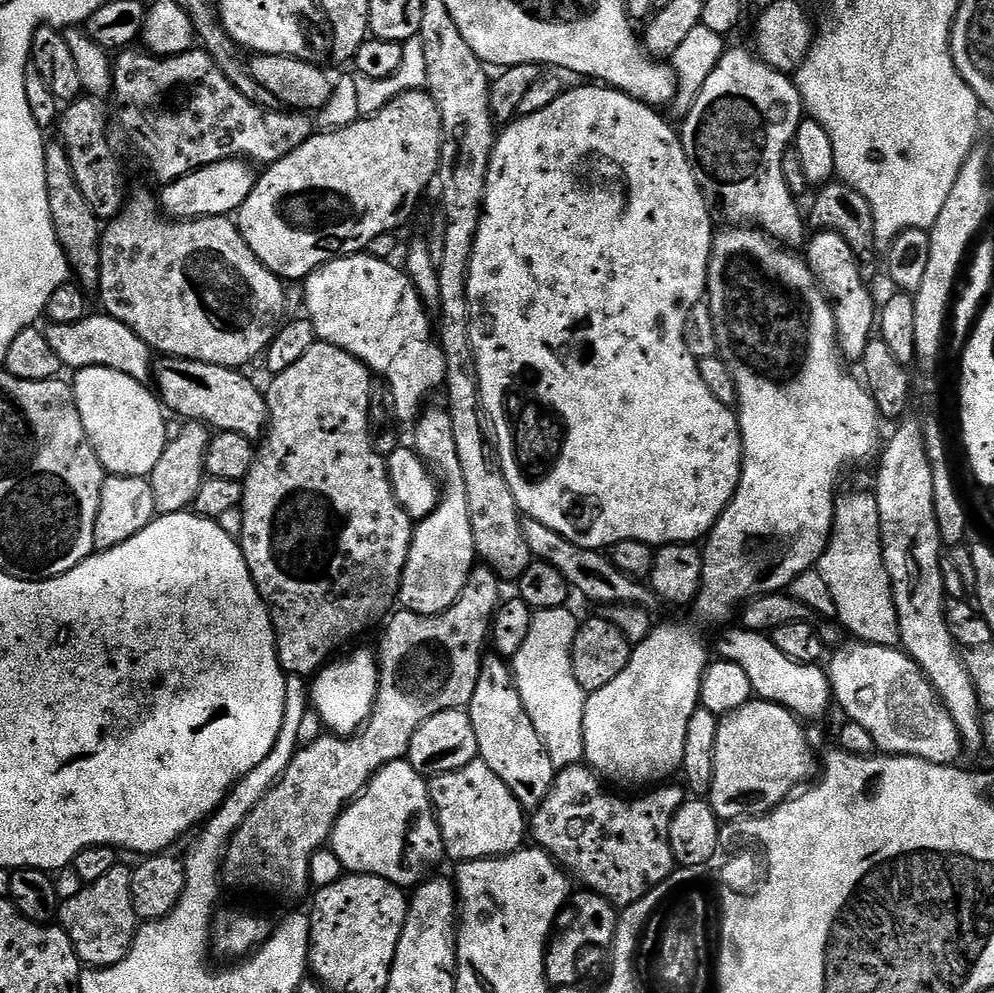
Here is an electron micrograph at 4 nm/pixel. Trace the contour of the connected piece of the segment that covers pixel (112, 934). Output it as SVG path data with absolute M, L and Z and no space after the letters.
M118 862L98 882L84 884L81 892L65 899L58 908L58 924L70 938L81 965L109 968L126 958L136 937L138 917L132 905L132 873L124 862Z

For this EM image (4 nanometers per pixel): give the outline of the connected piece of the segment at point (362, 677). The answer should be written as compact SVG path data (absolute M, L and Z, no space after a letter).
M352 652L345 660L333 659L316 673L310 684L310 704L321 716L323 727L334 736L354 736L363 729L372 716L376 695L380 693L380 666L378 656L372 652Z

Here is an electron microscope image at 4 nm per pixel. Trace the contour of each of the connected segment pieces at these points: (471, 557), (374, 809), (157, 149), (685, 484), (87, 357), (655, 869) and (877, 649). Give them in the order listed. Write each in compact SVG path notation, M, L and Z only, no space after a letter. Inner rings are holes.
M425 407L415 421L416 433L411 447L422 458L429 472L436 477L442 495L436 509L415 525L410 554L400 583L398 604L401 609L433 616L445 612L462 594L468 575L477 563L474 534L470 530L470 510L466 498L466 478L462 478L462 465L458 463L458 446L454 443L454 426L447 407Z
M407 758L382 766L382 770L368 781L364 791L337 818L330 847L334 854L338 854L338 862L342 862L345 873L386 878L405 890L419 885L429 875L428 867L444 852L444 840L440 837L440 824L436 820L426 777L418 774Z
M124 50L115 57L111 91L116 92L116 112L124 116L129 142L142 159L148 160L149 170L160 182L174 181L188 172L223 160L247 158L253 165L267 166L286 158L286 154L314 135L313 121L307 115L292 110L260 108L250 102L250 98L242 98L212 61L209 52L193 50L180 56L153 56L144 50L132 51L136 50Z
M569 87L561 96L554 98L554 102L546 106L546 110L513 119L497 135L486 174L484 212L474 238L466 282L472 323L470 334L474 338L488 336L488 348L496 352L492 356L496 364L508 364L511 360L520 364L525 360L528 363L529 390L536 392L538 399L553 404L556 412L549 416L522 417L520 424L524 429L520 436L512 436L512 424L508 421L507 410L503 408L503 390L492 388L488 392L487 389L482 399L494 433L496 453L505 465L512 466L520 447L528 452L535 448L548 452L537 472L528 472L523 476L514 470L506 471L510 494L514 494L516 507L527 519L542 522L542 526L554 530L554 534L574 542L579 548L593 550L608 550L612 545L627 540L637 540L653 546L700 542L712 531L740 484L744 453L740 441L740 423L736 420L735 411L729 405L718 402L714 394L710 394L710 388L702 382L699 363L690 354L684 341L686 318L693 306L705 299L708 291L708 263L714 235L713 213L710 211L708 197L694 178L694 170L686 158L679 131L675 127L672 129L651 104L644 104L616 88L588 87L592 88ZM507 328L516 328L516 333L512 336L516 343L512 348L512 356L504 349L508 344L508 336L504 333Z
M89 314L83 320L73 324L48 324L43 329L44 337L50 342L54 354L58 354L65 369L113 368L130 378L141 382L147 381L154 372L154 352L134 330L118 322L107 314Z
M583 763L572 764L568 768L562 768L557 771L555 778L552 779L550 790L546 794L544 801L538 806L535 812L530 816L530 836L532 836L537 845L543 848L561 868L567 870L573 877L577 876L581 880L583 887L590 892L597 892L600 896L607 898L614 906L627 906L633 904L635 900L641 900L645 892L649 888L658 886L662 881L668 879L668 875L674 870L674 861L672 859L672 847L670 846L670 826L676 811L684 805L686 799L686 792L683 787L680 788L664 788L668 786L656 786L648 792L645 796L636 796L633 800L623 800L620 796L615 796L612 791L606 787L605 781L601 780L591 768L585 766Z
M851 642L832 661L826 664L828 681L832 687L833 701L844 707L844 712L851 723L864 727L874 738L877 749L890 756L913 756L922 758L931 764L955 765L962 753L962 741L944 703L934 690L927 676L920 671L907 652L899 647L887 648L881 644Z

